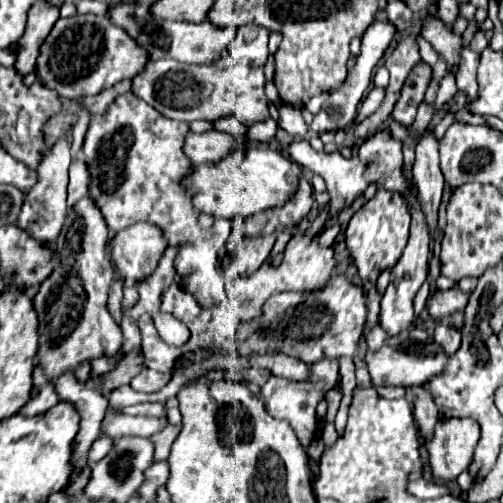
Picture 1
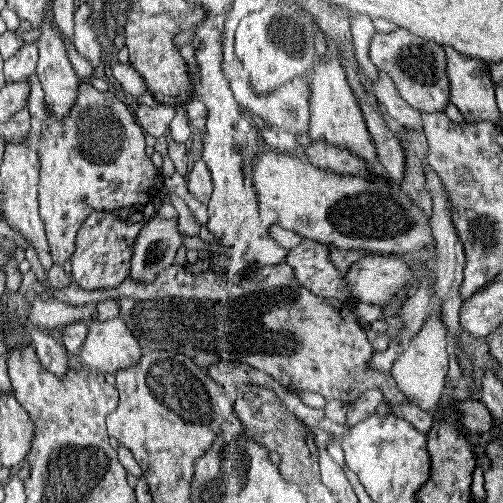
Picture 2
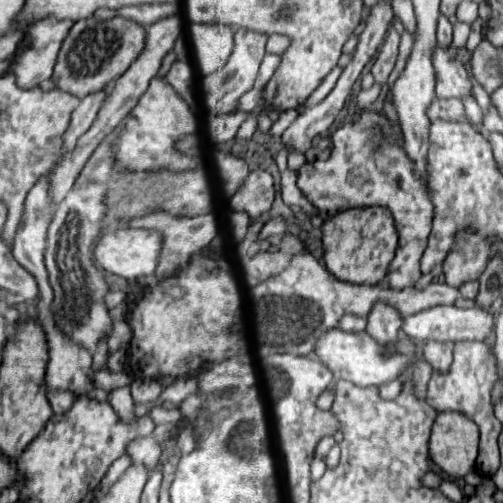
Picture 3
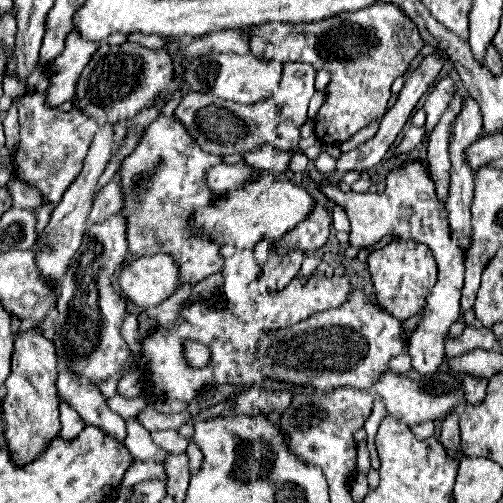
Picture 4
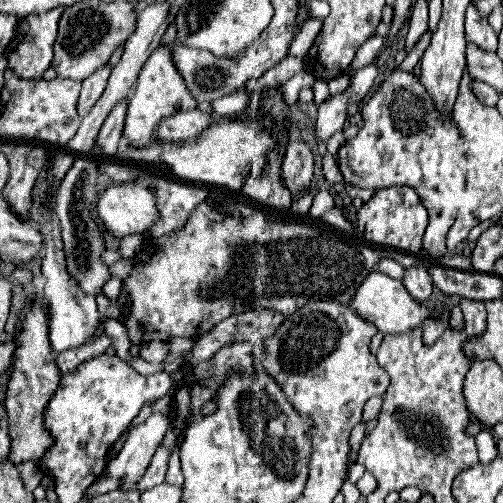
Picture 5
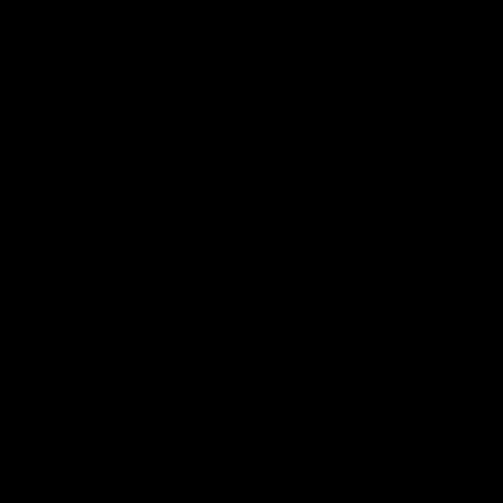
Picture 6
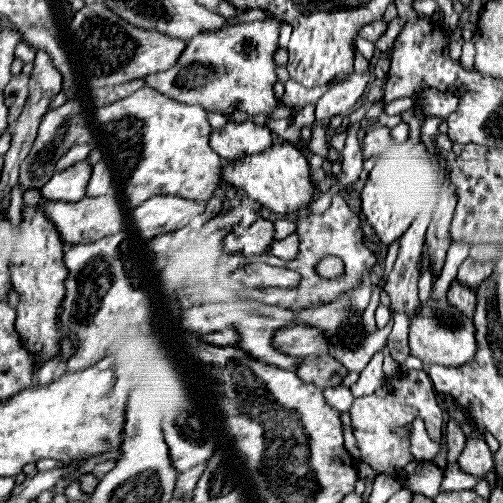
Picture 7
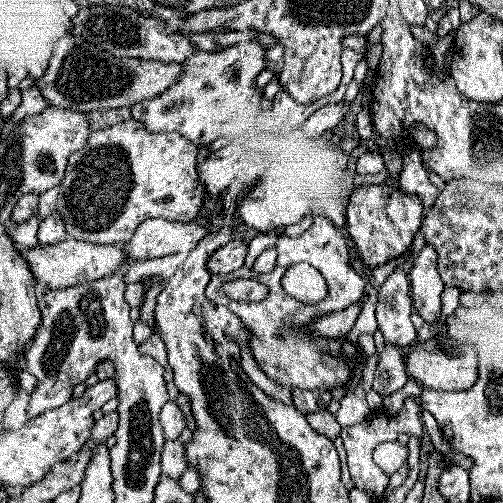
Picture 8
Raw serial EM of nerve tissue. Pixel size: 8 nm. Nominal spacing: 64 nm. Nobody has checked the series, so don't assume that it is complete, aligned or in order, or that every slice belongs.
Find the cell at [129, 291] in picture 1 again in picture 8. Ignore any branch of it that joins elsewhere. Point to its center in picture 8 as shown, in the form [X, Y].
[134, 294]

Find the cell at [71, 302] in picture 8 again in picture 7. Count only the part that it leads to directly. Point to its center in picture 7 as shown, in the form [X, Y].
[121, 281]

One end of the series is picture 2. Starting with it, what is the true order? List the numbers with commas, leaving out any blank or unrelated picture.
2, 5, 3, 4, 1, 7, 8

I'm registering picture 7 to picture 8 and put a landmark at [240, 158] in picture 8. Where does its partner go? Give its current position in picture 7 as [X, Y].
[254, 137]

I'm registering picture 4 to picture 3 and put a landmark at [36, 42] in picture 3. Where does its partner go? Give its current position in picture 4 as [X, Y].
[57, 65]

